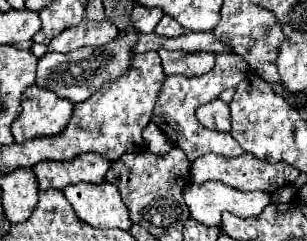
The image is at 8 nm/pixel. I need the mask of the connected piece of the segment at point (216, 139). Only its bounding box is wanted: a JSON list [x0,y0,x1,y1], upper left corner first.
[152,53,248,161]

